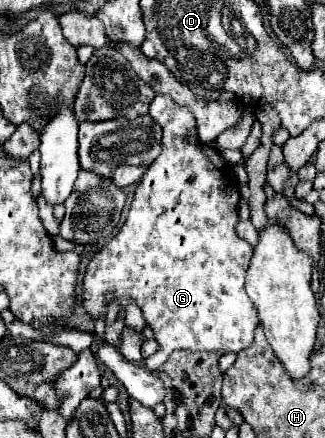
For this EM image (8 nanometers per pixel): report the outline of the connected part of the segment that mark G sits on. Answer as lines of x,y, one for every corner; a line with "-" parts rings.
156,96
150,102
150,116
164,132
162,154
148,166
146,174
138,182
122,230
88,262
82,282
82,304
88,314
98,320
108,312
108,294
112,294
114,300
122,296
134,298
148,328
154,332
154,340
160,344
160,350
144,360
146,368
156,372
178,348
218,354
240,352
252,346
254,330
260,322
252,300
244,290
252,246
236,234
240,184
234,182
232,172
224,172
227,164
215,148
198,140
188,140
196,126
196,120
188,114
188,110
174,106
168,96

